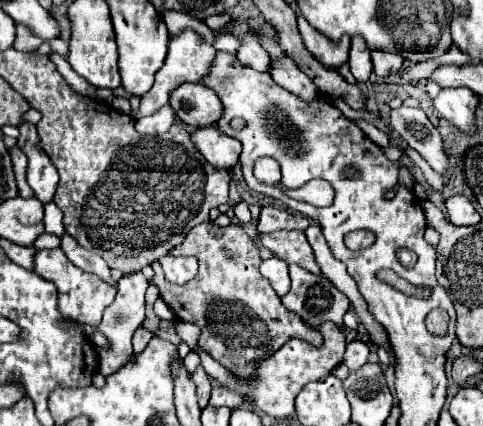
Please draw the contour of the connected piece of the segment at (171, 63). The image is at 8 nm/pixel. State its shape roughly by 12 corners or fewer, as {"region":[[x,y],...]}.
{"region":[[193,29],[169,41],[169,53],[143,95],[135,119],[169,105],[183,83],[209,75],[217,51]]}

